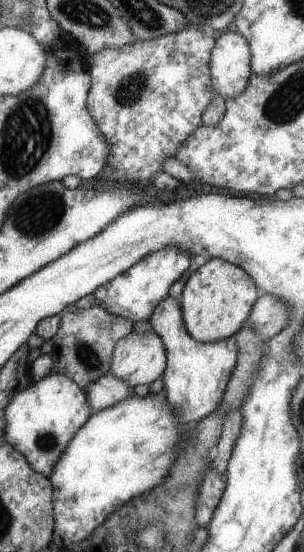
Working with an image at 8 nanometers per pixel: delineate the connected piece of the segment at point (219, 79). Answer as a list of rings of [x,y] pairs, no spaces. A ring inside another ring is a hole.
[[[235,30],[216,34],[209,68],[216,94],[225,100],[242,95],[253,75],[249,40]]]

